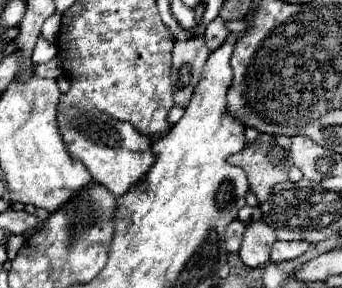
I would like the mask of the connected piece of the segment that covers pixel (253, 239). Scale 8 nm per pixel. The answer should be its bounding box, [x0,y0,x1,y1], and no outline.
[240,221,276,267]

